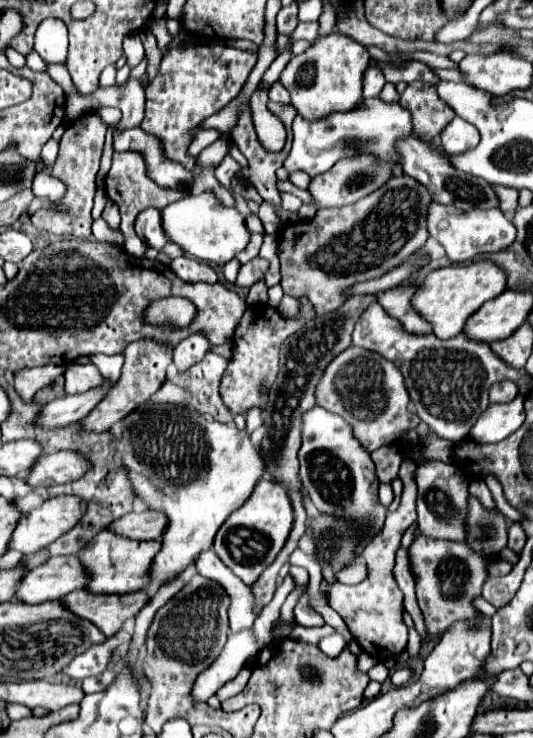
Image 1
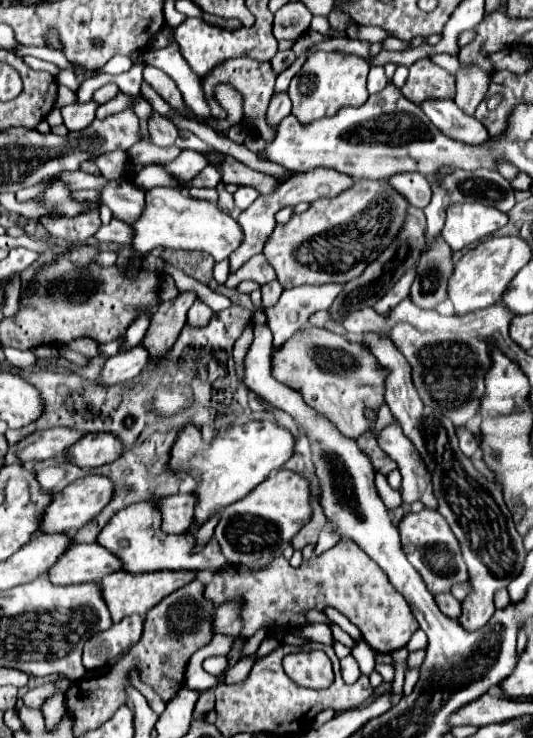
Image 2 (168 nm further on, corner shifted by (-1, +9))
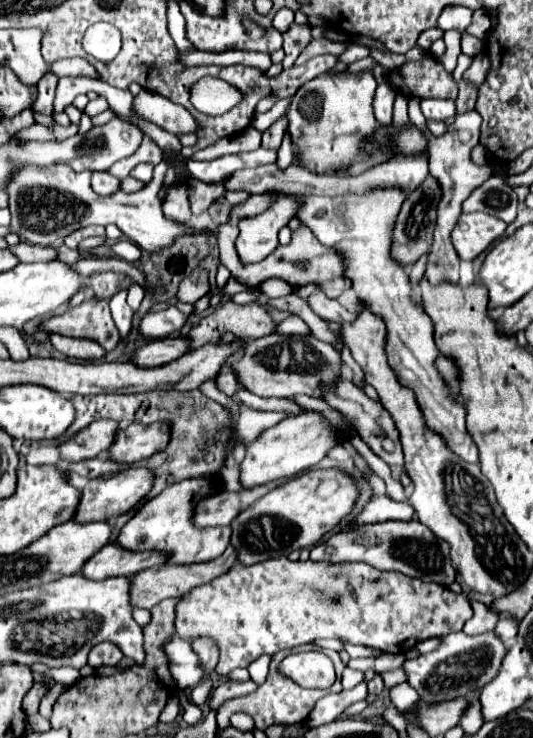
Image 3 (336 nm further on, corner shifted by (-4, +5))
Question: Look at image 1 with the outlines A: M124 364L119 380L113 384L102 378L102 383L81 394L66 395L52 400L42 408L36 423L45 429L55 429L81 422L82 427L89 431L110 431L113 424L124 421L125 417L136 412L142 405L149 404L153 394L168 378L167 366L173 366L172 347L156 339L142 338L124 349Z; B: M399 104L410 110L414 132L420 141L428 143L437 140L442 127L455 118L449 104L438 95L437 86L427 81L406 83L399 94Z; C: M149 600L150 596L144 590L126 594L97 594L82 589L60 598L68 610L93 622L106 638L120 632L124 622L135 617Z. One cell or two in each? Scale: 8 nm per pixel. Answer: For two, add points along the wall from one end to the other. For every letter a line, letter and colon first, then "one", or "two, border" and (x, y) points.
A: two, border (115, 384), (108, 391), (107, 395), (79, 421)
B: one
C: one

